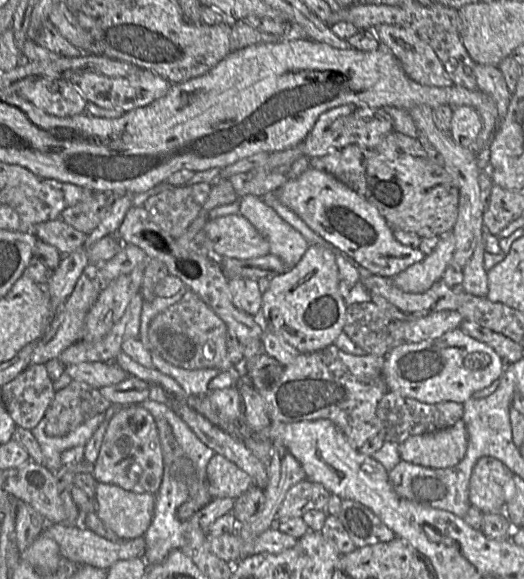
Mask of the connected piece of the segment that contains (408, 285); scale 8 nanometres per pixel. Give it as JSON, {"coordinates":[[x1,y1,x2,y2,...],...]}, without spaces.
{"coordinates":[[452,231,442,234,431,255,392,277,395,286,408,293,423,293,430,289,442,279,446,268,451,264,455,245]]}

